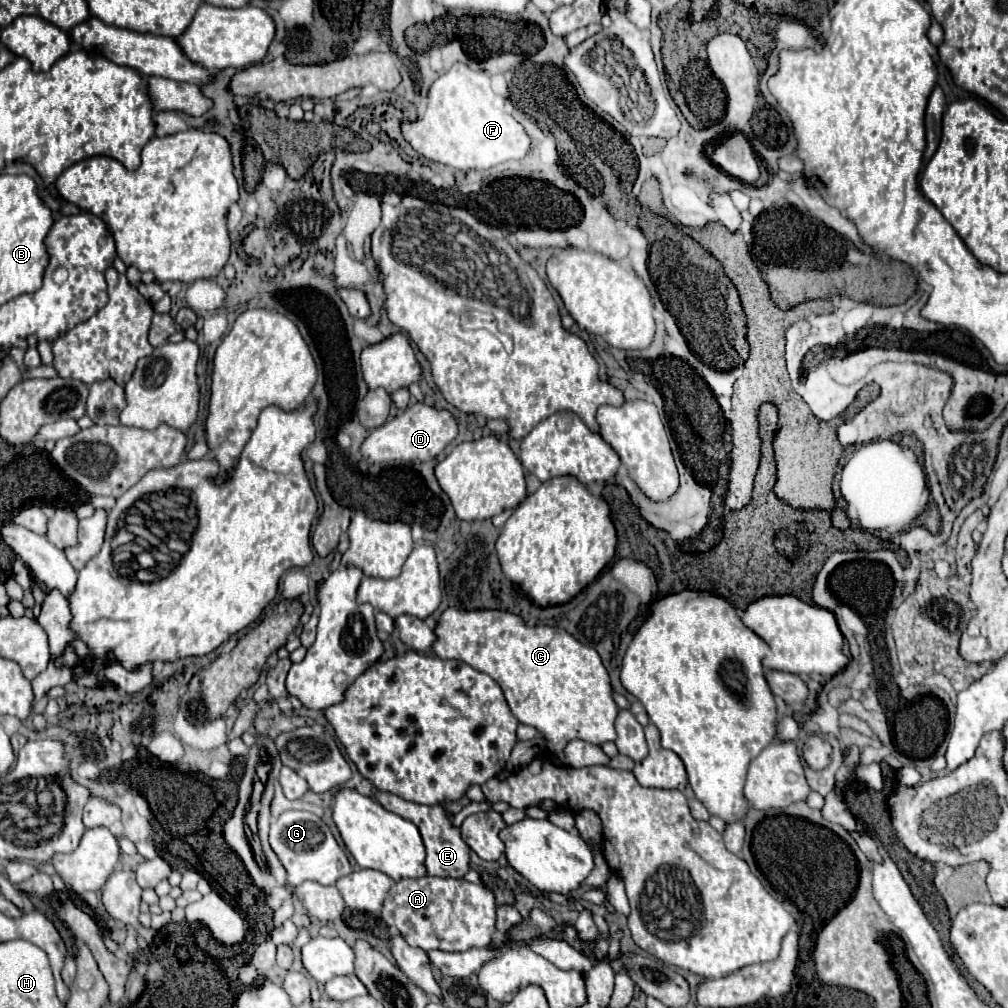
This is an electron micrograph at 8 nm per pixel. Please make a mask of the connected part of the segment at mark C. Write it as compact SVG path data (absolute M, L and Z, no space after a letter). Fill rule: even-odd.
M448 607L440 615L434 633L436 641L432 643L432 651L440 659L458 659L482 673L488 673L502 687L516 719L524 725L536 727L548 739L548 749L552 753L562 753L566 743L572 739L582 739L594 745L616 739L614 719L618 715L618 707L612 699L610 677L600 661L600 655L592 647L576 641L564 629L528 627L520 615L510 611L462 611Z

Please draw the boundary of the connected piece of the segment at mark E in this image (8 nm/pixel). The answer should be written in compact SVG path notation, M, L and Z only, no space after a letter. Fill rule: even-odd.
M380 793L378 795L378 801L382 807L386 807L388 811L412 821L422 839L424 839L424 845L426 845L426 873L428 875L434 875L434 877L464 877L464 873L468 871L468 851L470 847L462 841L460 837L460 831L456 827L452 827L446 811L442 805L420 805L420 803L412 803L412 801L406 801L402 797L396 797L396 795L390 795L390 793Z

